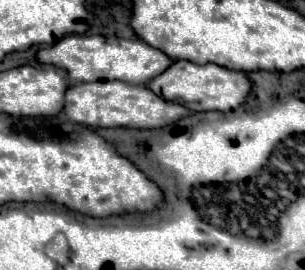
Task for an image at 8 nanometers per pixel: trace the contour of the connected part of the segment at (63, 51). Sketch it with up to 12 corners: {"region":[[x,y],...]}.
{"region":[[67,34],[37,52],[69,82],[147,84],[171,58],[143,40]]}

